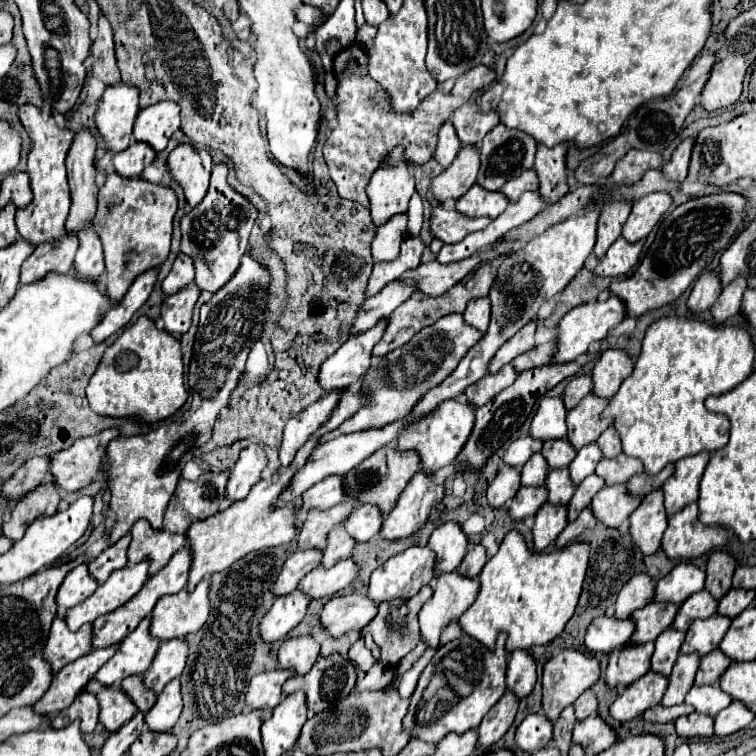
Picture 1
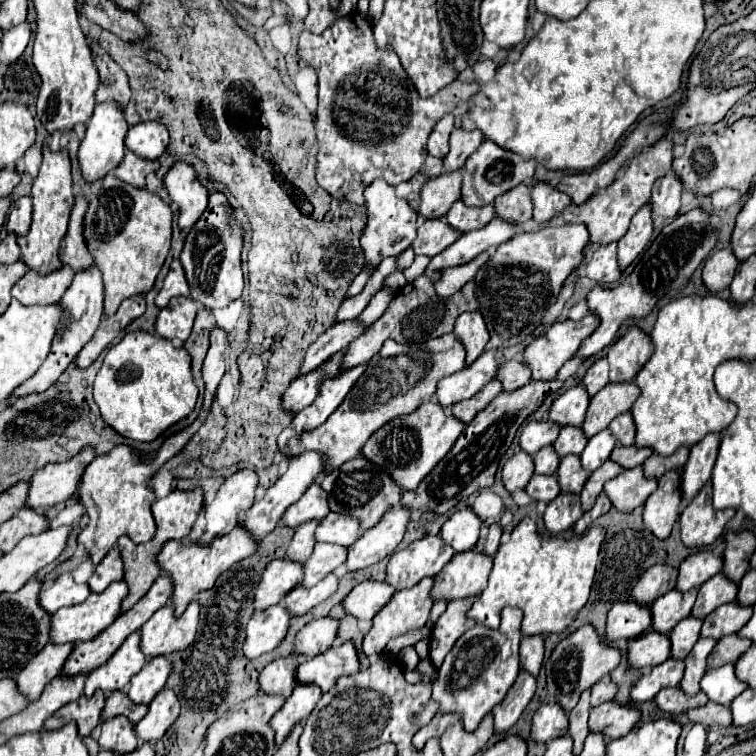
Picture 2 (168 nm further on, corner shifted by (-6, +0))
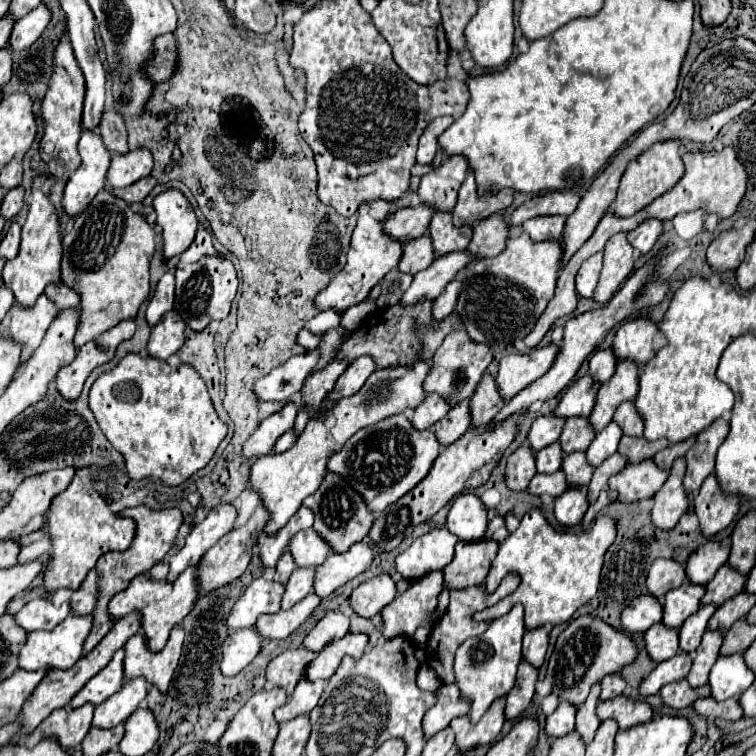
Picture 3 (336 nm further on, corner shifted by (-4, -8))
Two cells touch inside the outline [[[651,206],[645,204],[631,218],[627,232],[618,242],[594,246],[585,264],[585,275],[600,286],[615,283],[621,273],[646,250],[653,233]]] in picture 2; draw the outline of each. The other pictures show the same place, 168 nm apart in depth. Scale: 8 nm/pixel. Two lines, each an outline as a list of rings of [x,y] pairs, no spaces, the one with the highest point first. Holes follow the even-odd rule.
[[[645,204],[631,218],[627,232],[616,242],[617,261],[621,271],[629,267],[646,250],[646,246],[650,244],[652,239],[653,224],[654,220],[652,219],[651,206],[649,204]]]
[[[616,242],[594,246],[585,264],[585,275],[600,286],[615,283],[621,279],[622,271],[617,261]]]

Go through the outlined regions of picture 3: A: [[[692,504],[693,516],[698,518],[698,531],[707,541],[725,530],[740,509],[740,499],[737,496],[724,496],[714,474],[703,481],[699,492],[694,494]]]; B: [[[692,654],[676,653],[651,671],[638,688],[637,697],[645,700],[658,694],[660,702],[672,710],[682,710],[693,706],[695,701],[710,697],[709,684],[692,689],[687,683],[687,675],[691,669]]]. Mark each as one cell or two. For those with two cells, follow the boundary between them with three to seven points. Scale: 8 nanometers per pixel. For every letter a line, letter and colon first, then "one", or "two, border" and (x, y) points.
A: one
B: two, border (685, 679), (682, 678), (668, 682), (658, 693)

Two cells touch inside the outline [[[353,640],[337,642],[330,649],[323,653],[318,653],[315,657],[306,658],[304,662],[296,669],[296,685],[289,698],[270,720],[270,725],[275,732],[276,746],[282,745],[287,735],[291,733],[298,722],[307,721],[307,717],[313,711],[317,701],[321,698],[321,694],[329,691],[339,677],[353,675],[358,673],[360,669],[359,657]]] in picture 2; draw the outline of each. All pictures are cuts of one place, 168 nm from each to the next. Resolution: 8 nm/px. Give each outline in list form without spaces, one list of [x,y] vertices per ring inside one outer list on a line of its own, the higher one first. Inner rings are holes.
[[[353,640],[337,642],[327,651],[301,662],[296,669],[296,682],[318,685],[325,693],[339,677],[358,673],[360,663],[357,655]]]
[[[296,682],[290,697],[286,698],[283,707],[270,720],[270,725],[275,732],[276,746],[282,745],[295,724],[298,722],[304,724],[307,721],[321,694],[318,685]]]

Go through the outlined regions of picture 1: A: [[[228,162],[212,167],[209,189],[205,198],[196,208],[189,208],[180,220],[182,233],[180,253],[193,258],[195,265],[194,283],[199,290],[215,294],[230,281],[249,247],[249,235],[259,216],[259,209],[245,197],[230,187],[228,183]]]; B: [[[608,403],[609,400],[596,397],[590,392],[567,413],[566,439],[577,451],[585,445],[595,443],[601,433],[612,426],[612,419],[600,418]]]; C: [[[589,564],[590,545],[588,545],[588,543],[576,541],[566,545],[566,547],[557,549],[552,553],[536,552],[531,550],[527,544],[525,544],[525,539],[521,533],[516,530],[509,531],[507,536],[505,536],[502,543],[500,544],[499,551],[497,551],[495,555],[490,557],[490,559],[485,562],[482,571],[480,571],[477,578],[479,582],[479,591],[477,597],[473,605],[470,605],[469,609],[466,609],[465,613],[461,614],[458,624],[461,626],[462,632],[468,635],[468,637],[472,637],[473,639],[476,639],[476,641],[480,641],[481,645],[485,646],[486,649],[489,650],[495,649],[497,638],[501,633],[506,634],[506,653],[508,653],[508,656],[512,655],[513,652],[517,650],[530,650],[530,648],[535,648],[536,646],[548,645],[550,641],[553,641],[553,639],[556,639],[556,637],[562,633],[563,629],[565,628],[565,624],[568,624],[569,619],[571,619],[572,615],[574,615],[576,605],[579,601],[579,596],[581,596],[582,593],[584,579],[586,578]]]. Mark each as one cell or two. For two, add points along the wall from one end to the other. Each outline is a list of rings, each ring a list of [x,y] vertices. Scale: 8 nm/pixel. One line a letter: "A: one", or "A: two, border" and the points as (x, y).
A: one
B: one
C: one

